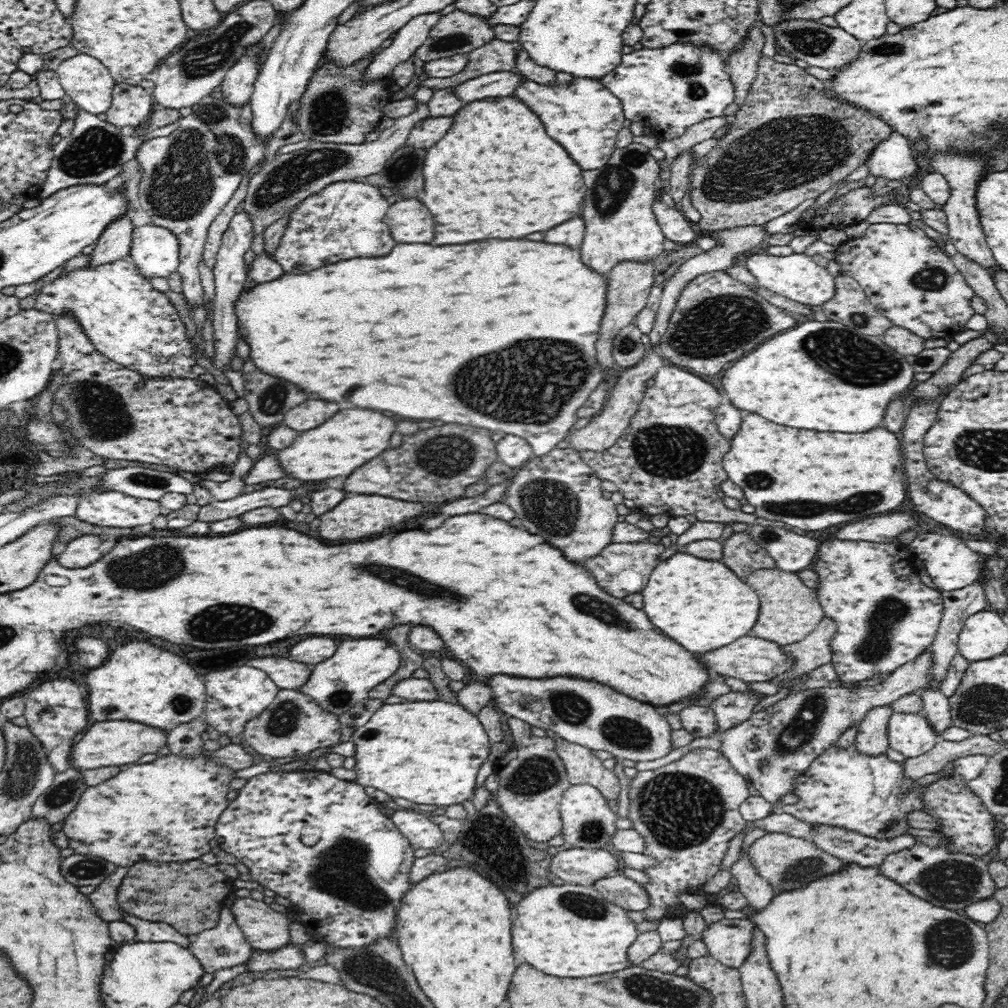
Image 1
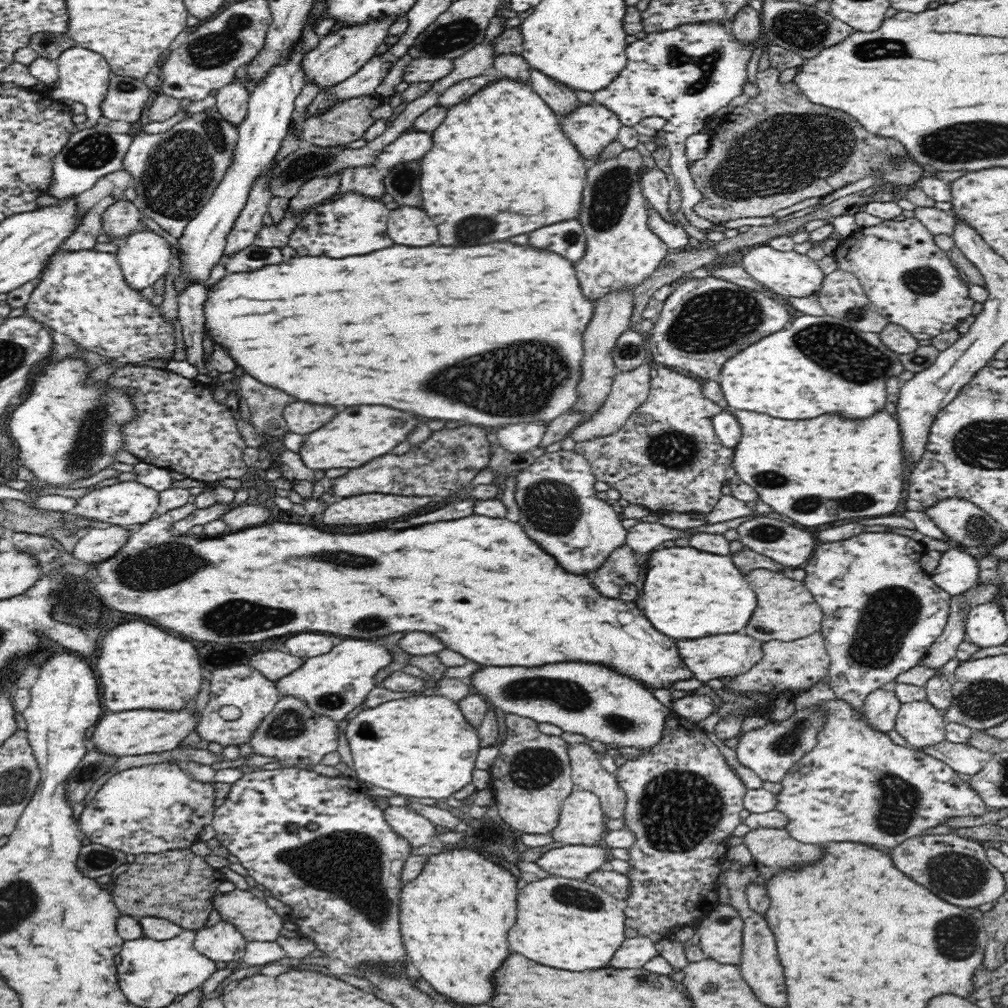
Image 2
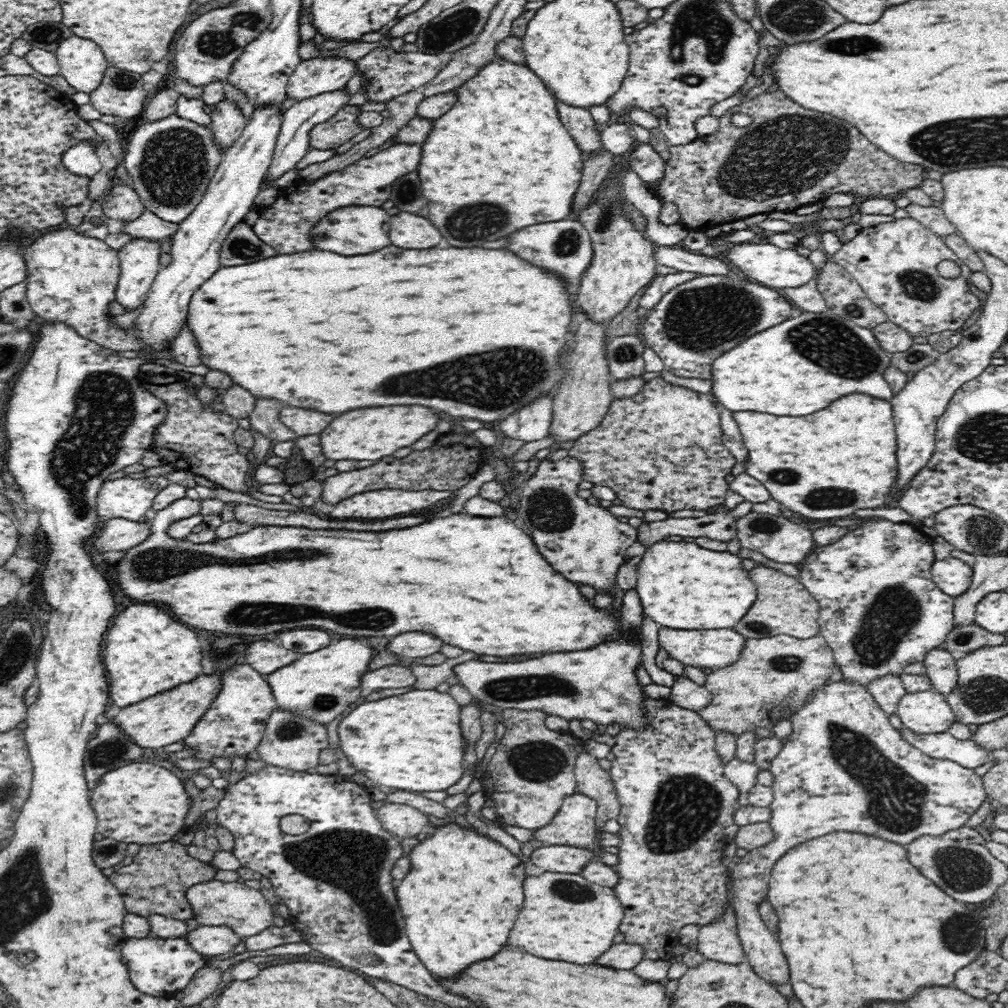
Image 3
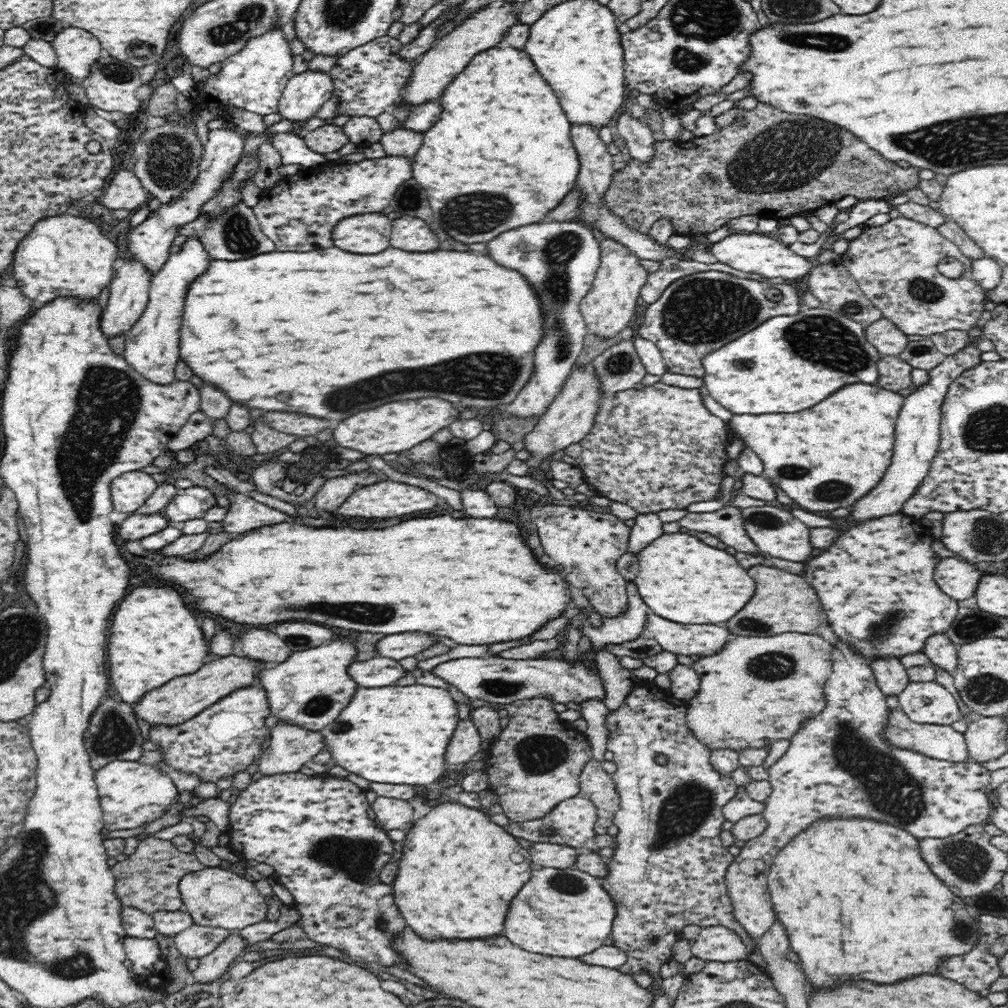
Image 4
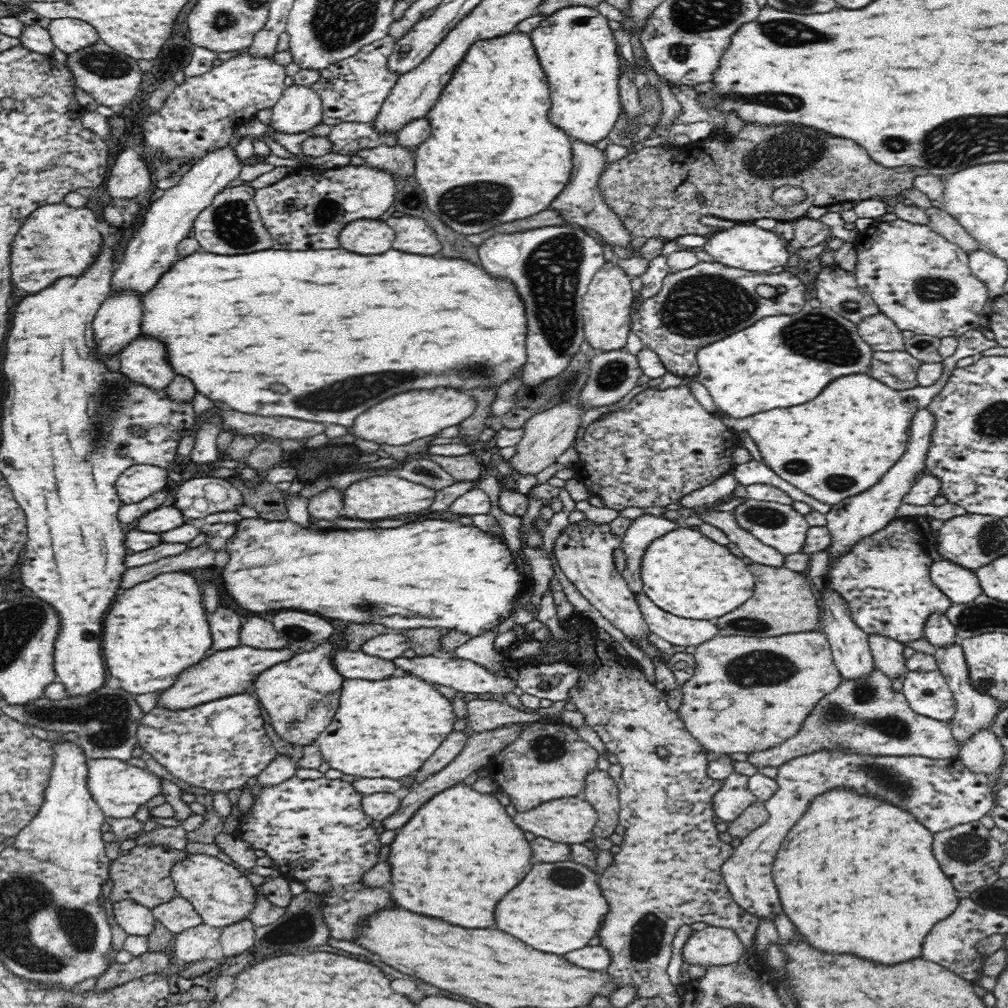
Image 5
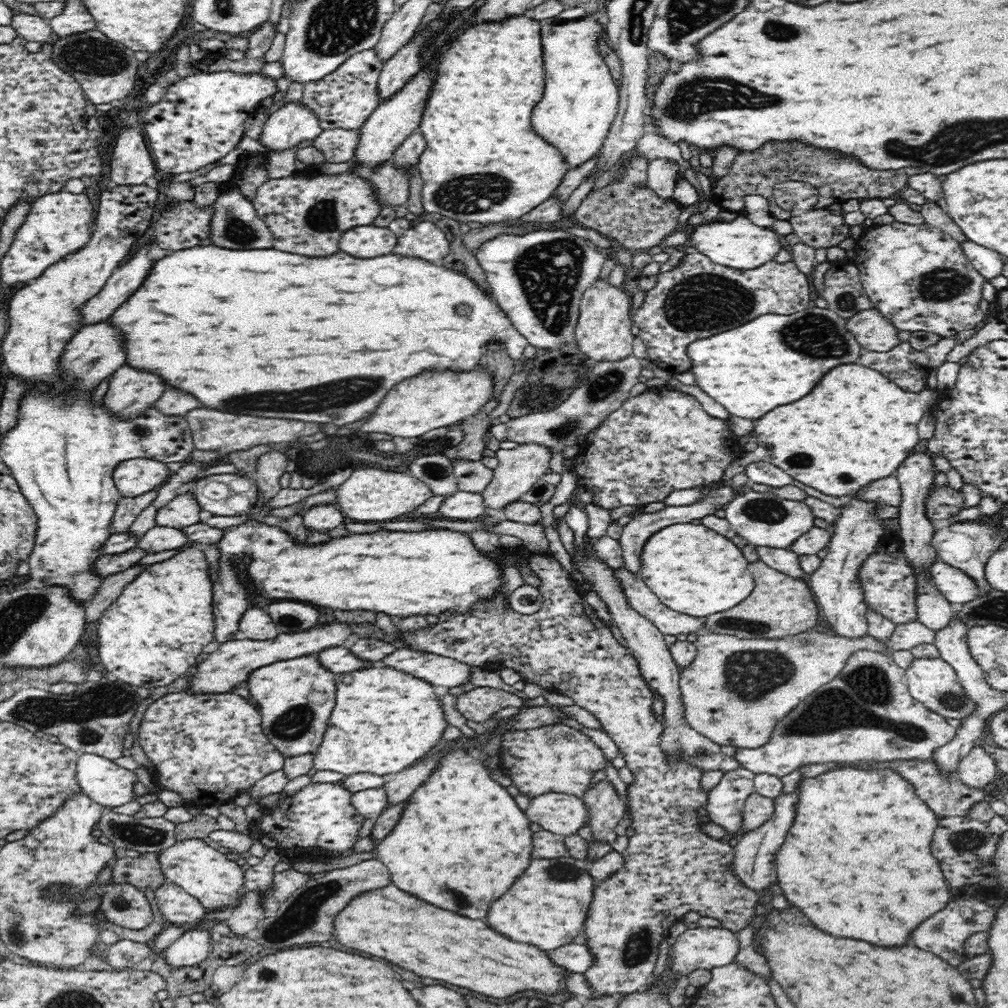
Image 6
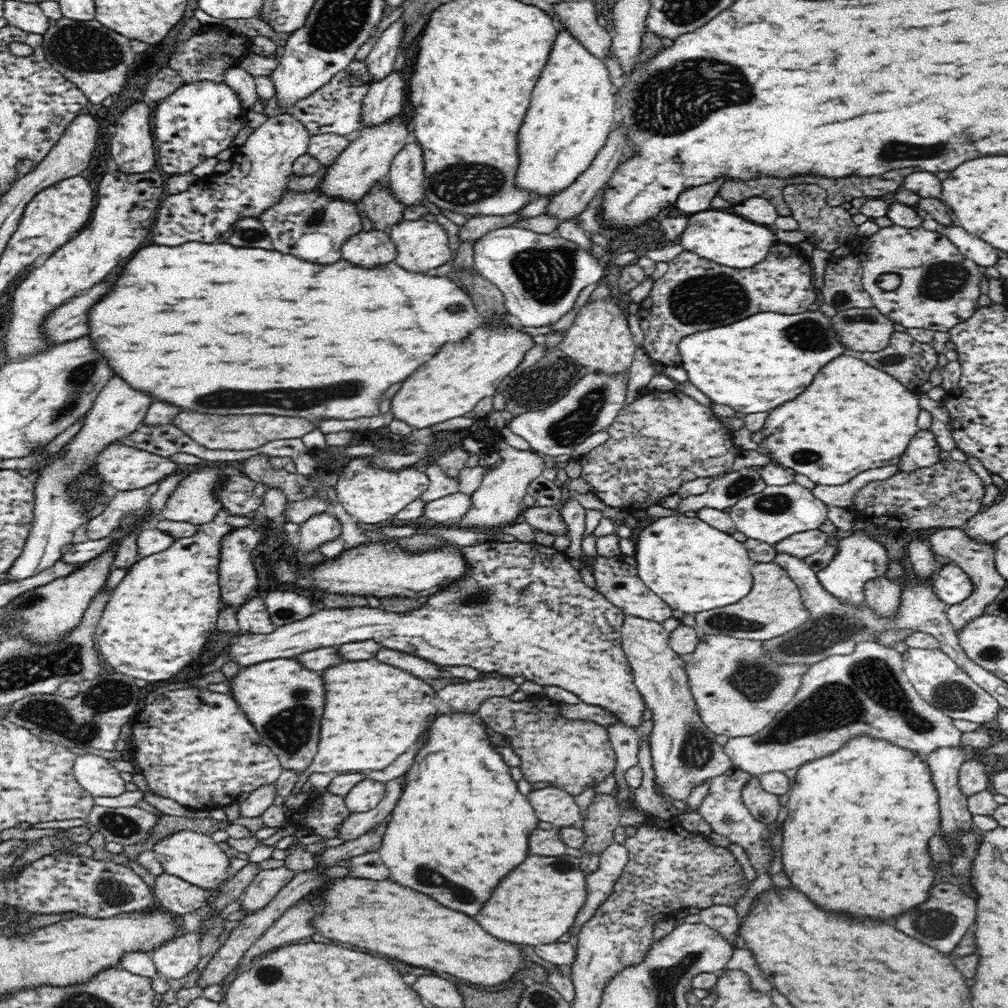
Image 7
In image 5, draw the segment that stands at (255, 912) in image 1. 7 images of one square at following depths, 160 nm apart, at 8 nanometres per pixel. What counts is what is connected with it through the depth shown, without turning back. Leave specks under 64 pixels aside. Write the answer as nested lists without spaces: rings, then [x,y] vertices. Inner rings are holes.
[[[189,854],[184,860],[174,863],[171,877],[180,898],[188,900],[203,924],[218,929],[248,920],[256,907],[259,888],[254,888],[241,868],[234,868],[217,857],[204,854]]]

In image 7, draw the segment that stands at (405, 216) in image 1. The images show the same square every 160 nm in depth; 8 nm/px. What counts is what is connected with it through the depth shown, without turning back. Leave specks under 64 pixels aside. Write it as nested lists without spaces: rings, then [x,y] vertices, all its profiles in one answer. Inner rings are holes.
[[[404,219],[393,224],[389,232],[398,250],[394,262],[410,272],[428,272],[450,260],[448,234],[436,221]]]

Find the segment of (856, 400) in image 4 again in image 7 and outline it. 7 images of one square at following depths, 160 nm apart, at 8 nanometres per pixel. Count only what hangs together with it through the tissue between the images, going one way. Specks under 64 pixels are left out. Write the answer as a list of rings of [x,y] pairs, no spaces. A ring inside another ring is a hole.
[[[844,353],[844,356],[828,362],[816,374],[810,388],[796,400],[770,412],[760,430],[764,440],[759,449],[772,462],[808,477],[816,485],[842,486],[866,470],[897,466],[906,447],[919,432],[917,419],[921,410],[916,394],[899,380],[860,360],[859,355]]]

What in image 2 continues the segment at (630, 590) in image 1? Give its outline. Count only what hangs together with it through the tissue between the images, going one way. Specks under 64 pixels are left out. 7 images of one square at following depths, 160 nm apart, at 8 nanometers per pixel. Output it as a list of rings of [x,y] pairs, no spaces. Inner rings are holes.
[[[626,544],[610,552],[604,564],[590,572],[595,587],[604,596],[618,599],[623,586],[634,585],[638,580],[638,554]]]

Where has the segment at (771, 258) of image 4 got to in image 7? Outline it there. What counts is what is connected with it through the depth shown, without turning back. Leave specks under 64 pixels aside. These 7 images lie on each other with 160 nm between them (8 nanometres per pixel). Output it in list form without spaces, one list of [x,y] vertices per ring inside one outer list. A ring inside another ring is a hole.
[[[706,210],[688,215],[688,225],[678,237],[678,241],[685,250],[695,252],[702,258],[711,260],[722,266],[743,269],[752,268],[766,258],[772,246],[779,242],[776,233],[768,230],[766,226],[752,224],[744,218],[718,212],[718,210]]]

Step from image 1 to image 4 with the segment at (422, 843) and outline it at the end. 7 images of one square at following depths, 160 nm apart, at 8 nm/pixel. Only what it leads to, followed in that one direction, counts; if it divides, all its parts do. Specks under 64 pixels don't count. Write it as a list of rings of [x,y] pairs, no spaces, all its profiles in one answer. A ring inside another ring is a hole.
[[[378,797],[372,804],[375,820],[386,831],[404,828],[412,821],[413,809],[408,801]]]

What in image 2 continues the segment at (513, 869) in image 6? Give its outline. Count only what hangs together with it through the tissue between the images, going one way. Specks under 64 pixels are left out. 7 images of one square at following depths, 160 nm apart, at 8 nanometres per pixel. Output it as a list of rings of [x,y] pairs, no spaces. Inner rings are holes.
[[[448,848],[430,855],[424,872],[404,884],[400,894],[399,924],[406,958],[419,970],[421,980],[430,983],[446,1002],[460,1007],[484,1004],[494,998],[494,972],[510,956],[506,936],[516,922],[516,878],[488,860],[470,849]]]

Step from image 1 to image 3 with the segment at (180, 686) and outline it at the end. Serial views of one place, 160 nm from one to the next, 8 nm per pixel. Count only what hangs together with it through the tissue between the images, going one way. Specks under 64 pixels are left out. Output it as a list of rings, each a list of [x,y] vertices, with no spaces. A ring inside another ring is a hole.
[[[132,604],[116,616],[106,634],[104,668],[107,670],[109,696],[124,708],[154,695],[164,694],[202,675],[202,648],[196,632],[176,622],[166,610],[152,604]]]

